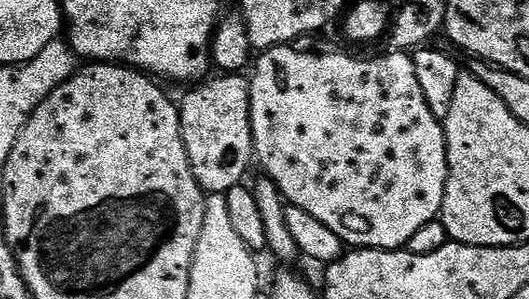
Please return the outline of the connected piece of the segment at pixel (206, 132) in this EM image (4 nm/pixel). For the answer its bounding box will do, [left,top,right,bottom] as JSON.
[178,75,254,195]

